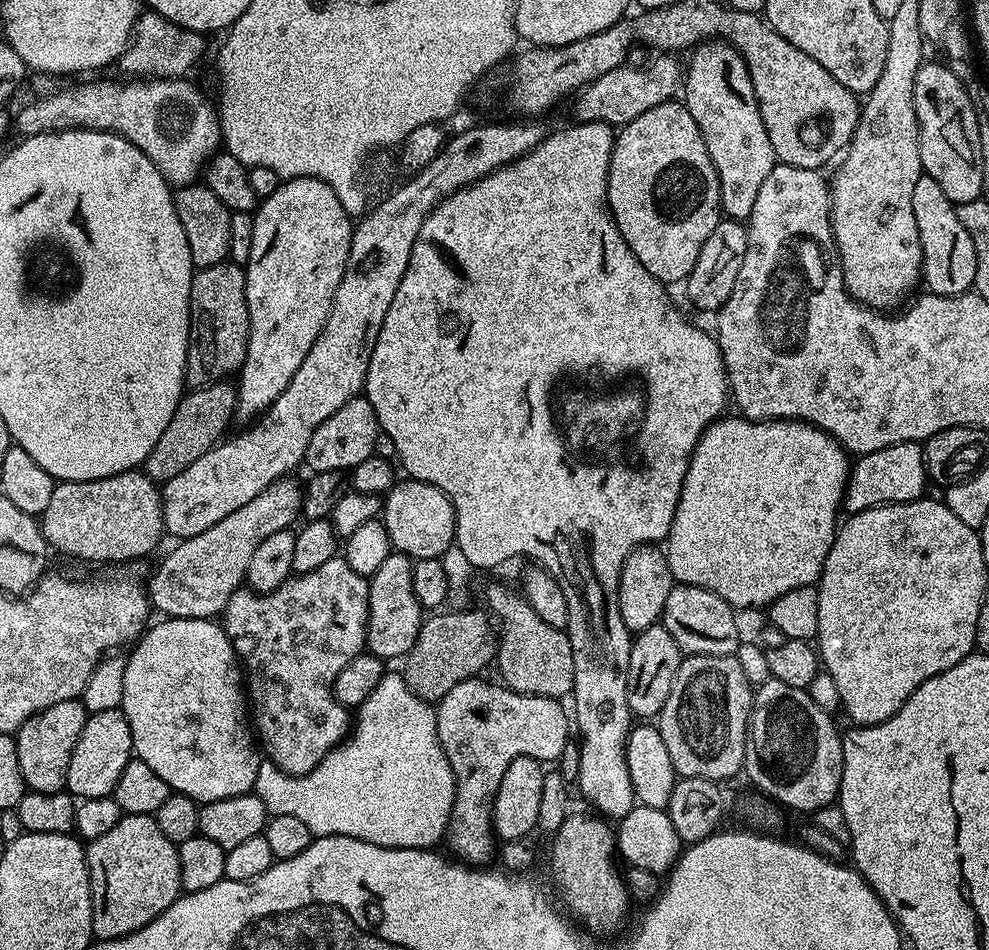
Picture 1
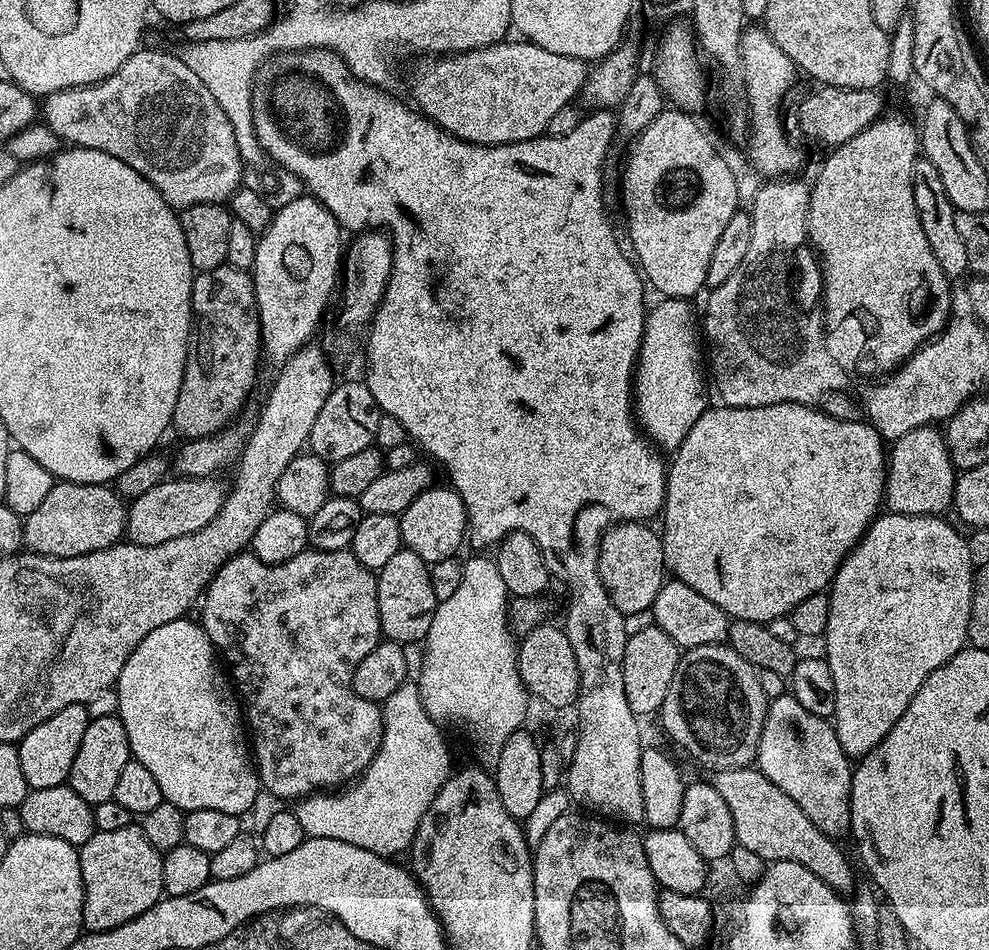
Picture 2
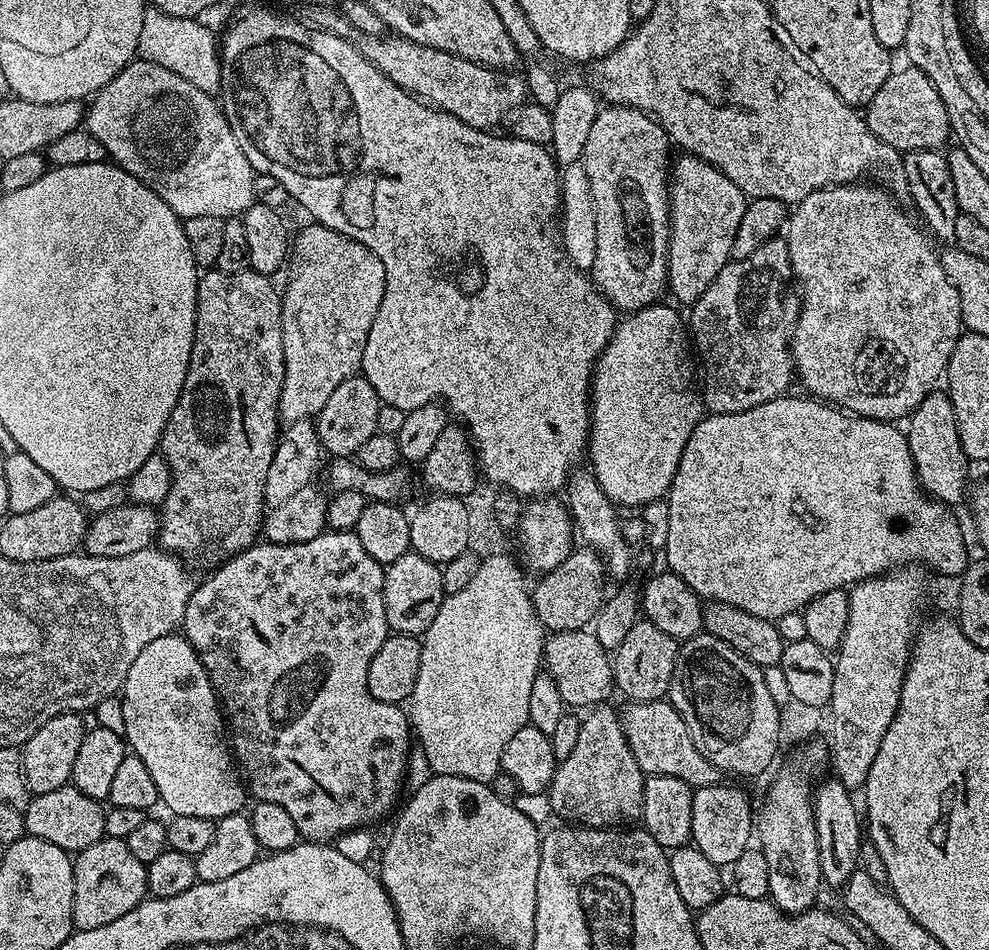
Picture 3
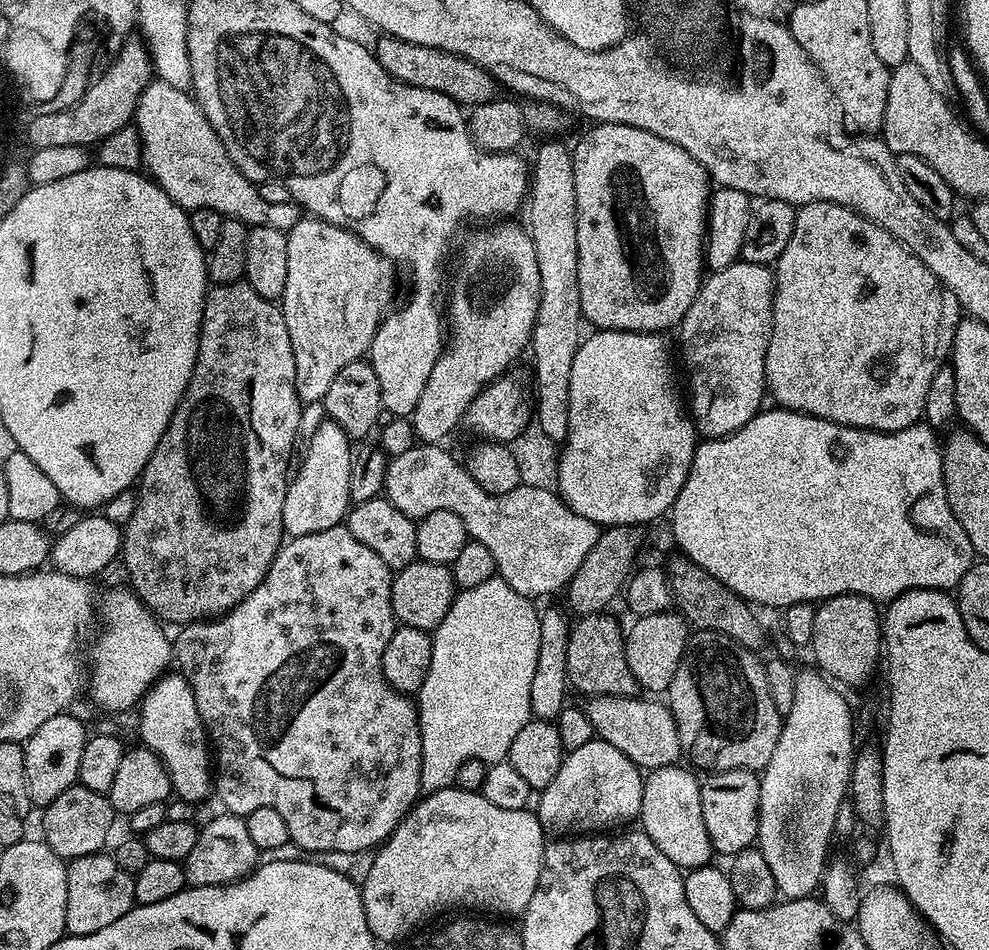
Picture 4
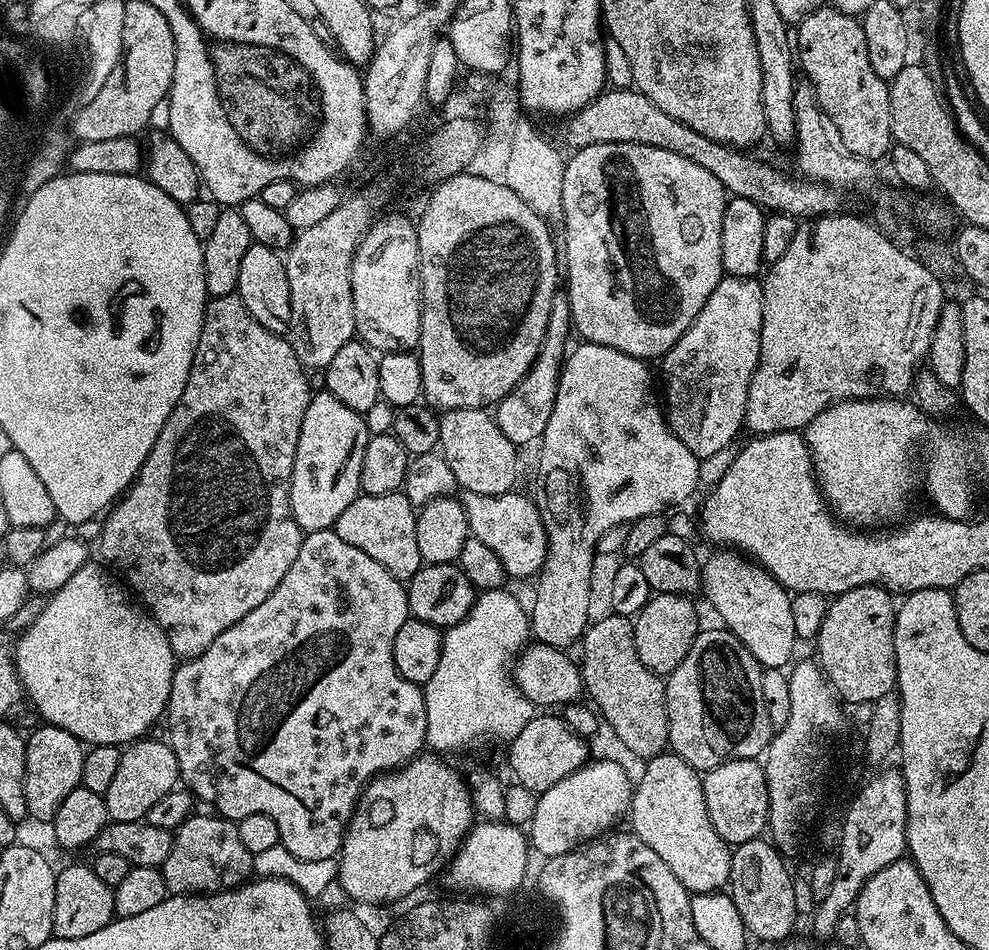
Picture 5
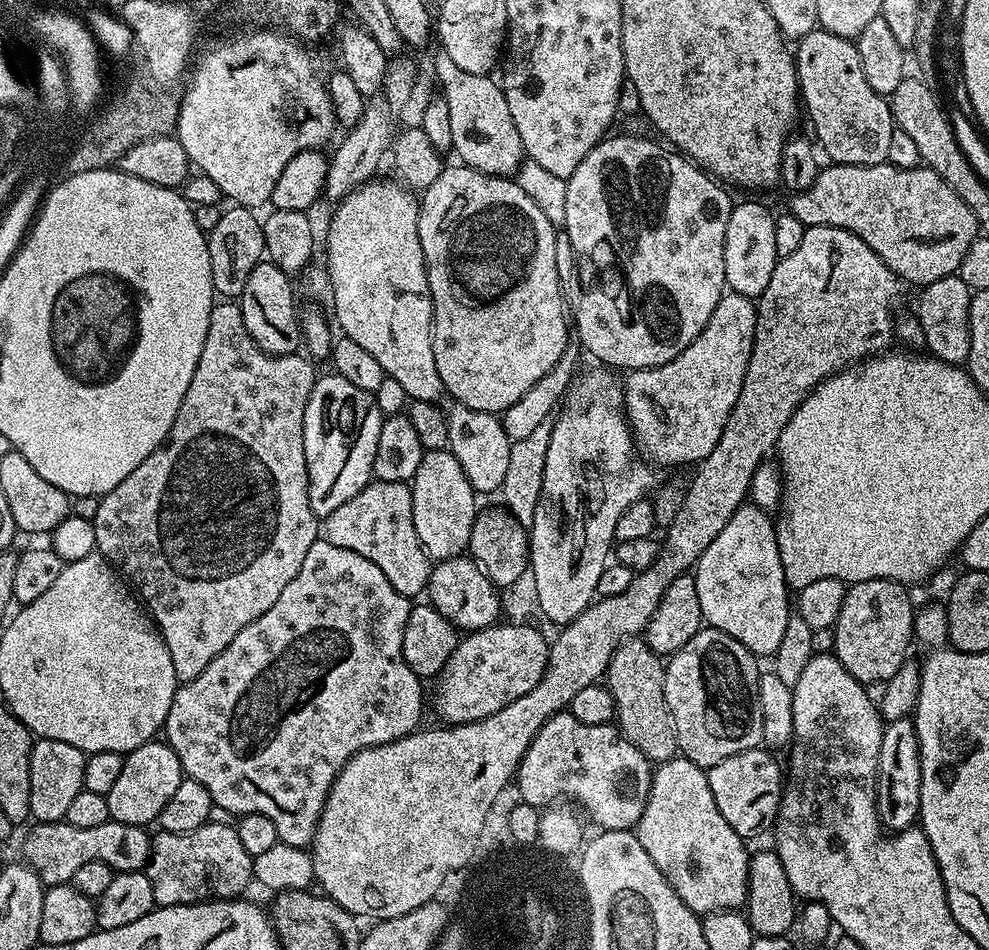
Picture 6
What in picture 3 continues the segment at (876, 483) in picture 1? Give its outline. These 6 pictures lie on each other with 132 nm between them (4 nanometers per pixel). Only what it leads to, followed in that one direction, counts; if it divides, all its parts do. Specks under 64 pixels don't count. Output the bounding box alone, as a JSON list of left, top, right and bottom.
[907,390,970,506]

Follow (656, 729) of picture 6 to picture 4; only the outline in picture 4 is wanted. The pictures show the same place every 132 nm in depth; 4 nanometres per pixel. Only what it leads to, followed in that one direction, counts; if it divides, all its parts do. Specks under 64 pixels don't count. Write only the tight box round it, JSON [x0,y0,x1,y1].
[566,611,638,696]

